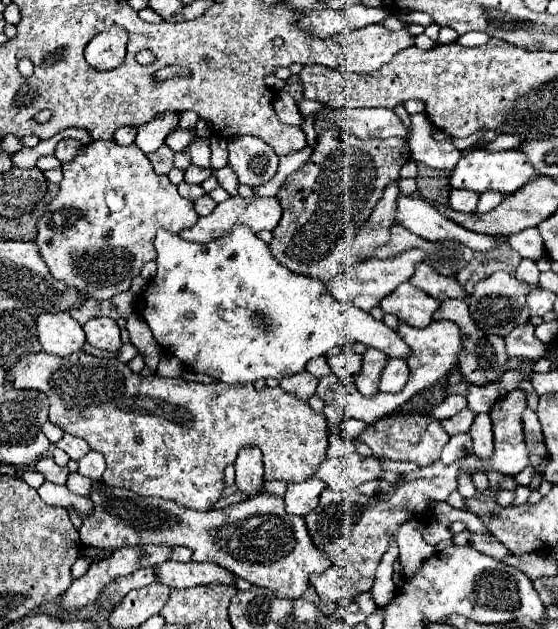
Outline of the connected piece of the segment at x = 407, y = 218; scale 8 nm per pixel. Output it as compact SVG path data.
M398 196L398 208L396 208L396 224L406 226L412 234L436 242L436 240L456 240L464 246L470 246L476 252L486 252L496 248L498 238L486 236L486 234L474 234L444 214L440 214L434 206L424 202L418 196Z

